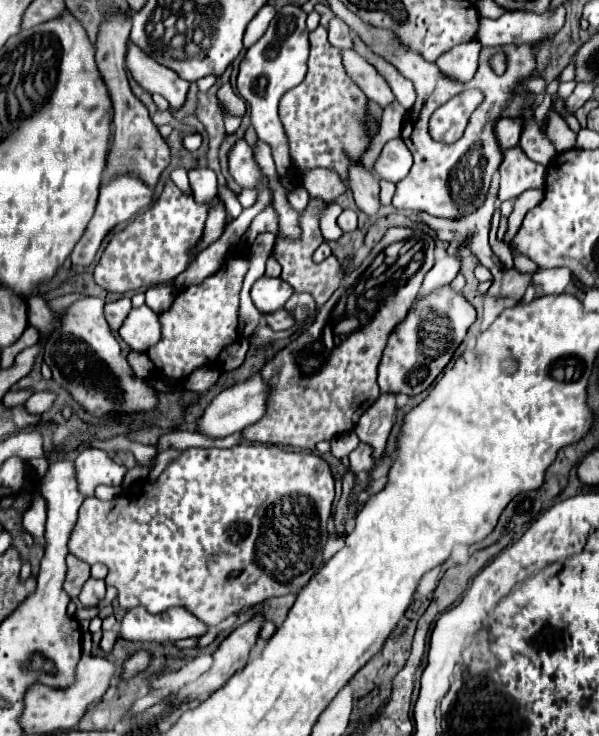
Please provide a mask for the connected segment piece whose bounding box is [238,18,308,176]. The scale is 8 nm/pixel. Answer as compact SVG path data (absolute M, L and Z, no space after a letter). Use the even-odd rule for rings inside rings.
M274 18L264 36L246 50L246 56L240 62L238 92L250 104L252 126L258 138L270 144L280 176L288 176L288 172L292 172L292 164L288 164L288 150L284 148L284 128L278 118L278 102L284 96L284 92L288 92L290 88L298 86L304 80L306 60L308 60L306 18Z

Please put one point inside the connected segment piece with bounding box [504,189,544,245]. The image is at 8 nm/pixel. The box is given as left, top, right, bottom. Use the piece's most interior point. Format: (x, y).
(529, 199)

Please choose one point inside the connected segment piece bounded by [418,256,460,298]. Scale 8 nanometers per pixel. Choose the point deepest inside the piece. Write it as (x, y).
(444, 271)

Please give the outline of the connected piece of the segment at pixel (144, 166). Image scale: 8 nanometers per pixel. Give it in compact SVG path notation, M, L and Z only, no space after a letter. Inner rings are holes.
M124 14L106 16L106 22L102 24L98 32L96 42L96 64L102 74L102 80L108 88L110 100L112 100L112 122L114 122L114 142L108 152L108 164L104 170L104 176L112 176L116 168L130 166L134 172L140 172L140 178L154 188L160 180L160 174L170 164L170 148L160 136L158 128L152 124L146 106L132 94L126 78L124 58L126 58L126 46L128 46L128 34L130 34L130 18Z

